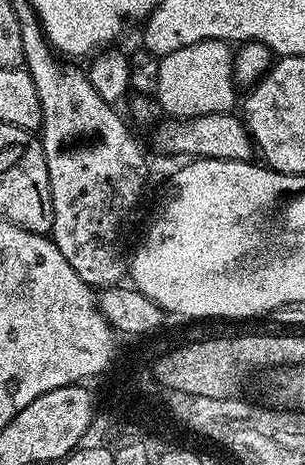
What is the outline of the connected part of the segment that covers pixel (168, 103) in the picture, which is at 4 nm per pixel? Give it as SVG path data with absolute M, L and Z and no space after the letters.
M203 38L199 44L178 46L175 52L164 55L159 64L156 105L162 111L165 109L173 120L230 113L236 102L238 105L239 94L237 98L233 68L235 50L229 46L232 45L223 38Z

